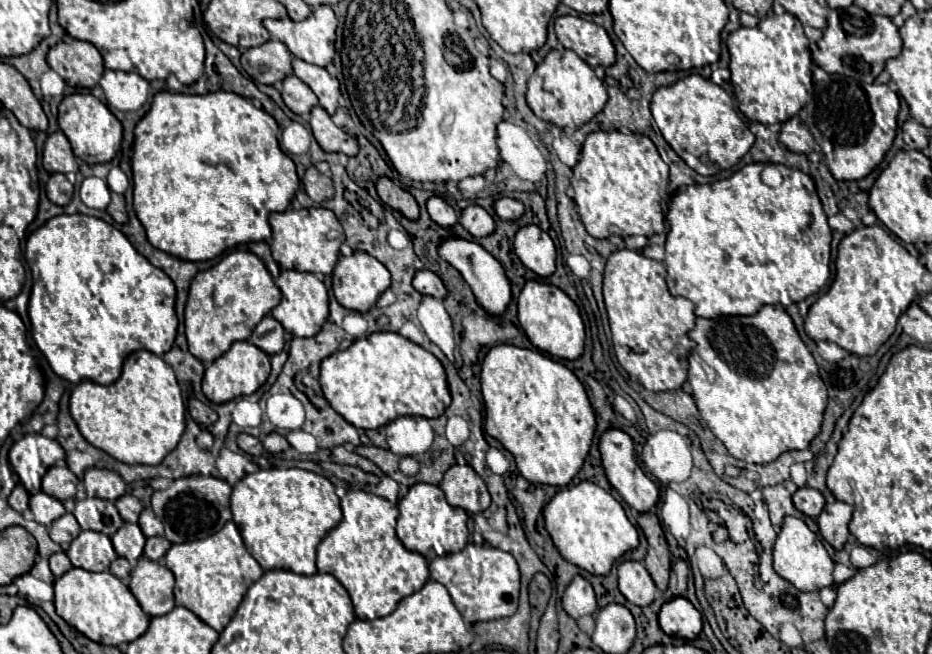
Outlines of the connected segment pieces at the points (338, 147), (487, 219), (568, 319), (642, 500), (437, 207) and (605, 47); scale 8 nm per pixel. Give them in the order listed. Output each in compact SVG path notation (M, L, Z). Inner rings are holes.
M315 106L311 110L309 126L313 130L315 140L319 142L319 146L325 152L343 152L347 156L355 156L359 152L357 140L353 136L349 136L347 132L343 132L341 128L337 128L333 124L331 116L321 106Z
M469 206L463 210L459 216L459 224L473 236L473 238L483 238L487 234L493 234L495 222L493 218L479 206Z
M531 280L521 290L517 306L519 306L519 324L525 330L529 342L537 350L563 360L577 360L583 354L585 326L575 302L563 290Z
M607 430L601 436L599 442L599 452L603 458L603 466L607 472L607 480L611 482L611 486L619 492L619 496L639 514L651 512L659 500L659 486L645 476L645 472L639 468L637 460L635 460L635 450L633 450L633 442L629 438L629 434L625 434L623 430Z
M431 196L427 202L427 210L431 220L443 228L453 228L457 224L455 210L441 196Z
M559 16L555 18L555 34L565 48L573 50L589 66L611 66L615 62L615 48L605 28L589 20Z

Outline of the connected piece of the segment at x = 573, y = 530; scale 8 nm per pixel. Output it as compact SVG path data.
M579 482L559 490L543 508L543 518L559 554L593 576L607 576L617 558L639 546L639 534L625 516L623 506L593 482Z

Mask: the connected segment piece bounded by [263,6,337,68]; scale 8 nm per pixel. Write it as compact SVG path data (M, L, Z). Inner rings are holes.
M317 6L311 16L303 22L293 22L291 18L285 20L263 20L263 26L269 30L269 34L273 38L277 38L279 42L283 42L287 46L287 50L295 56L301 58L305 62L311 62L315 66L327 66L333 56L335 56L335 30L337 30L337 16L333 14L333 10L329 6Z

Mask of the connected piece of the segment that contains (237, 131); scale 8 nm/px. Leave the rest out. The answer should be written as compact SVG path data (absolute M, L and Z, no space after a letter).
M159 92L155 94L155 104L151 102L149 112L145 114L145 118L141 118L141 122L135 126L135 142L133 142L133 158L131 158L131 170L133 170L133 208L135 214L139 218L139 222L143 224L145 232L147 232L147 240L175 256L175 258L183 258L183 260L191 260L191 262L203 262L203 260L211 260L215 256L219 256L223 250L233 248L237 244L247 244L247 242L269 242L271 240L271 226L267 222L267 216L271 212L285 212L289 208L291 198L295 196L297 188L299 188L299 176L295 170L293 160L279 148L277 133L279 126L275 119L269 114L265 114L263 110L255 108L251 104L251 100L233 94L233 92L209 92L203 96L187 96L187 94L171 94L171 92Z

